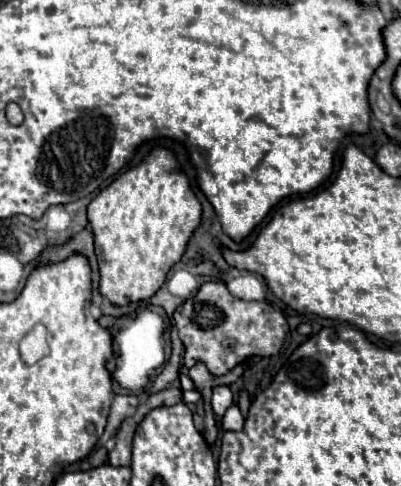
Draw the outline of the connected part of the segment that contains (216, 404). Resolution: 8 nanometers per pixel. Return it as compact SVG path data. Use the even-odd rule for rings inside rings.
M213 387L211 407L217 417L223 417L223 413L233 405L233 393L229 387Z

